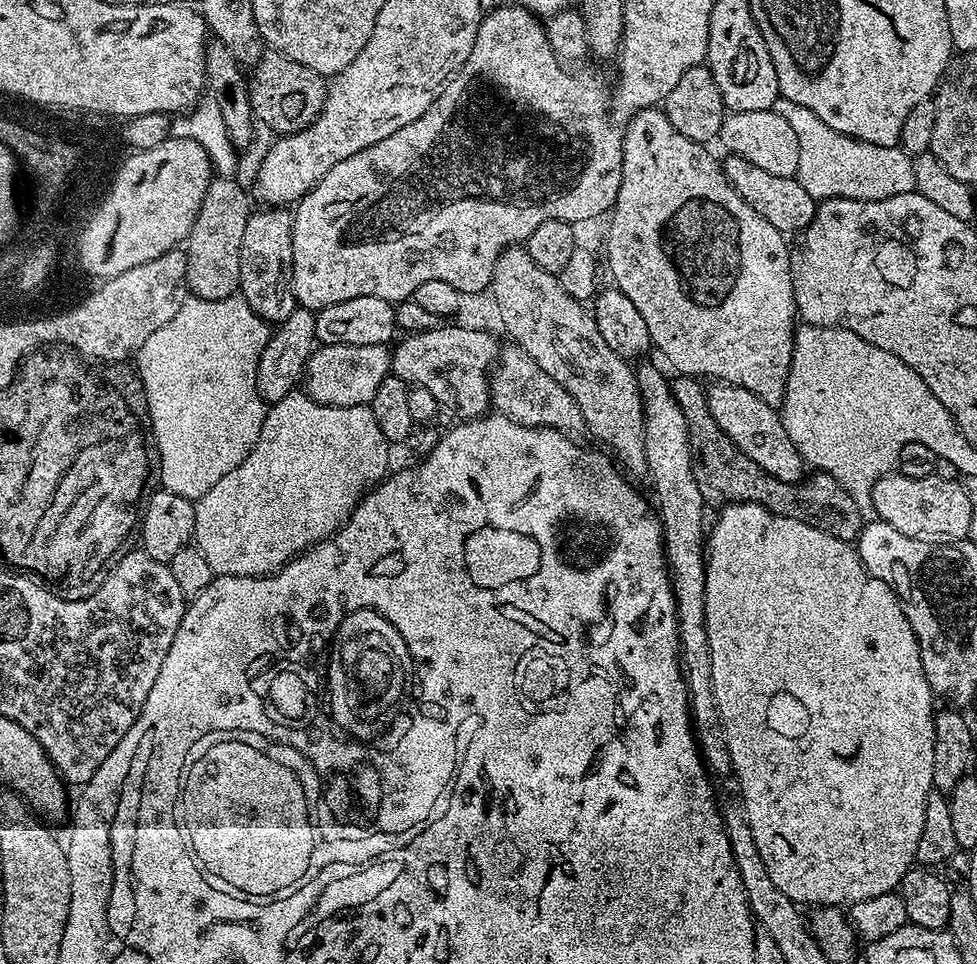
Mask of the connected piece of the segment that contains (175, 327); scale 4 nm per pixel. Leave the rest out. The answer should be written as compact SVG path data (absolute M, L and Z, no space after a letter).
M237 294L221 300L203 300L197 296L189 295L182 310L178 310L178 314L174 314L174 318L170 318L170 322L166 322L166 326L162 326L162 330L154 330L154 334L150 334L150 338L146 338L146 342L140 347L138 353L138 361L140 360L138 371L140 381L143 382L146 390L148 413L152 419L152 433L156 439L156 447L160 451L159 483L162 485L163 491L173 492L193 502L198 501L204 497L206 490L213 488L217 482L222 482L222 478L226 478L226 474L230 474L230 470L238 467L242 458L246 458L246 454L250 454L250 450L254 450L254 446L258 442L258 434L262 434L262 422L266 411L266 401L256 393L258 358L262 358L262 350L266 350L269 335L268 321L258 314L254 314L254 310L250 310L250 306L245 302L243 296Z

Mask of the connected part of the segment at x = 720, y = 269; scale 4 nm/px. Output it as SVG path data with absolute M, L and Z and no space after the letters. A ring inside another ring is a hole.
M659 107L642 108L628 122L624 129L624 149L622 150L622 182L618 190L618 198L613 204L610 213L612 225L608 228L608 268L612 271L611 283L634 302L634 306L642 314L646 321L646 330L650 330L655 351L660 351L668 359L668 364L682 376L694 376L705 378L712 376L713 381L742 386L750 390L750 394L758 394L762 402L766 402L771 408L779 409L784 403L784 391L790 374L790 362L792 361L792 342L796 339L798 327L798 313L796 299L794 298L794 282L790 270L790 244L785 233L780 232L758 210L754 210L730 186L726 178L721 161L715 160L708 153L705 145L686 138L686 134L678 134L674 126L670 126L670 118Z

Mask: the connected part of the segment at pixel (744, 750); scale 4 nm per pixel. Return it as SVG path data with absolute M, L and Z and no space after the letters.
M737 502L725 504L719 509L720 517L716 525L711 525L706 536L706 638L710 638L710 674L714 678L714 702L717 703L721 726L725 728L726 746L729 747L729 758L732 763L731 771L736 774L736 784L740 787L739 803L743 807L744 819L748 822L750 834L754 834L754 846L758 846L758 854L762 862L766 862L766 874L786 898L790 898L797 906L816 904L812 906L851 906L866 898L878 898L878 894L899 889L902 878L909 868L913 867L918 850L918 838L922 834L922 822L926 814L926 798L932 791L934 778L934 714L924 710L924 696L926 685L922 662L918 659L920 647L918 638L906 618L900 605L900 599L886 582L874 578L864 568L860 561L860 554L849 541L839 540L806 522L798 522L794 518L782 518L760 504L751 502Z

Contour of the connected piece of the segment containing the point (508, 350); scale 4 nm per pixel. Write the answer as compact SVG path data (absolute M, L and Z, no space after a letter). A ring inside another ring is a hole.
M511 342L505 345L505 348L503 345L499 349L490 373L491 407L499 415L508 416L514 422L531 428L557 428L573 438L585 435L582 410L578 410L574 398L570 398L570 394L566 394L566 390L562 390L562 386L558 386L558 382L554 382L554 378L550 378L550 374L546 374L546 370L542 370L542 366L538 366L530 354L526 354L526 350Z

